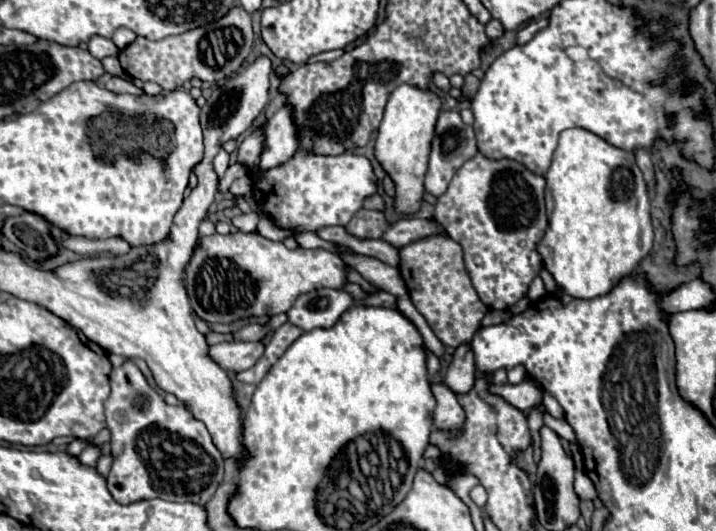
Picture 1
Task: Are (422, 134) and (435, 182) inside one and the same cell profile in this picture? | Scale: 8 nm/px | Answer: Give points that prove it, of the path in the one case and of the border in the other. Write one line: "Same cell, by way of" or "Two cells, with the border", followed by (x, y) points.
Two cells, with the border (424, 191), (424, 179), (425, 174), (427, 173), (429, 158)

